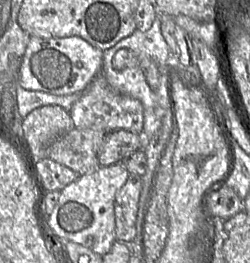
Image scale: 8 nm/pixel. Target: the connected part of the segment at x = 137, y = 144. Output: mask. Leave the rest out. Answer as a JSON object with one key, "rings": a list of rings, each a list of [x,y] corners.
{"rings":[[[125,129],[109,132],[98,154],[98,165],[116,164],[139,149],[143,150],[143,138],[140,134]]]}

